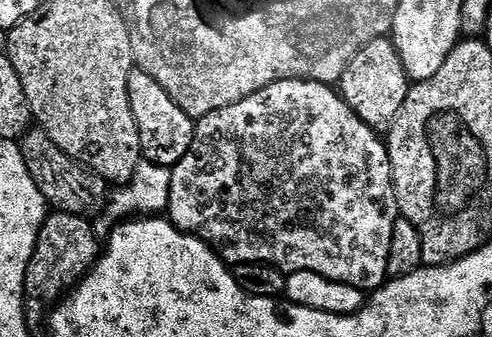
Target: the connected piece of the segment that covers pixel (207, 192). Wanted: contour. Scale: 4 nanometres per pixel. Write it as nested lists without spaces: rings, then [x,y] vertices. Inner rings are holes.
[[[279,78],[274,84],[254,92],[254,96],[246,96],[246,100],[230,104],[230,108],[210,112],[210,116],[199,119],[195,127],[196,135],[192,138],[186,156],[182,156],[177,166],[171,167],[172,183],[169,188],[166,217],[172,225],[208,243],[220,255],[222,261],[233,267],[247,262],[263,262],[265,266],[275,266],[280,272],[318,272],[330,280],[350,284],[365,292],[379,290],[389,281],[388,257],[392,254],[392,237],[396,234],[398,211],[388,148],[385,139],[368,127],[352,111],[350,104],[346,104],[335,85],[301,78]]]

